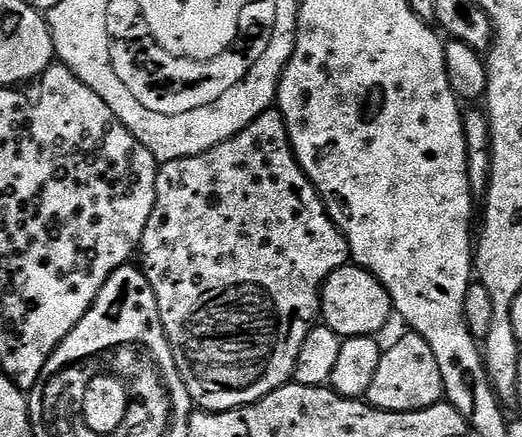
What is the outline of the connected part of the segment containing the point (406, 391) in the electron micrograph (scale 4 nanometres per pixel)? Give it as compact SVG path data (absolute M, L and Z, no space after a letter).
M407 334L397 344L383 349L374 382L370 382L366 393L367 403L382 410L422 410L444 400L442 370L438 370L438 361L434 359L434 350L421 336Z

